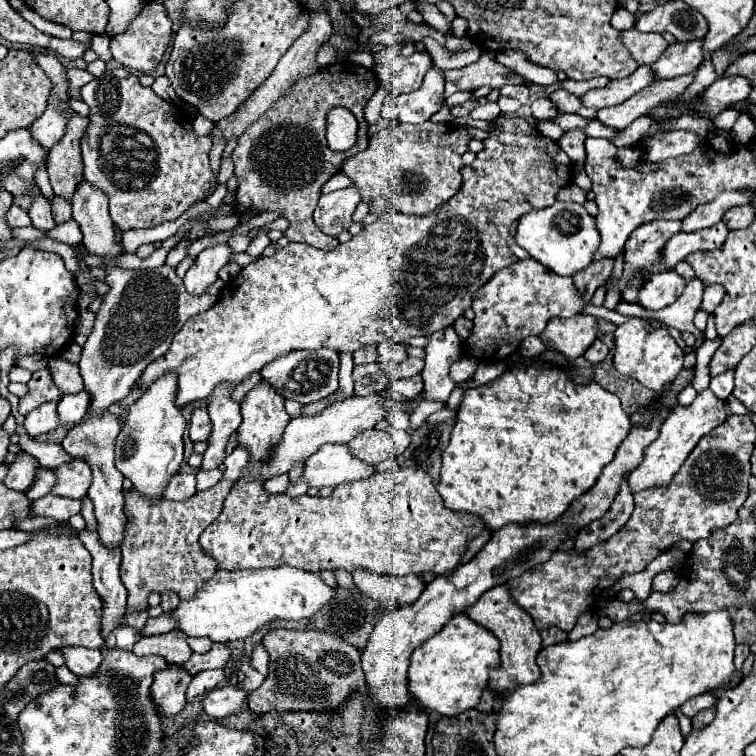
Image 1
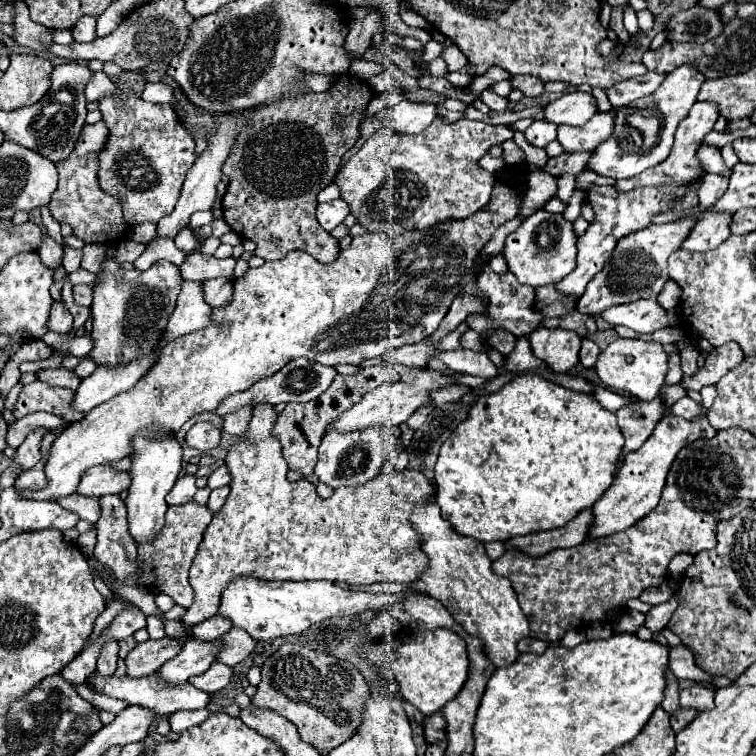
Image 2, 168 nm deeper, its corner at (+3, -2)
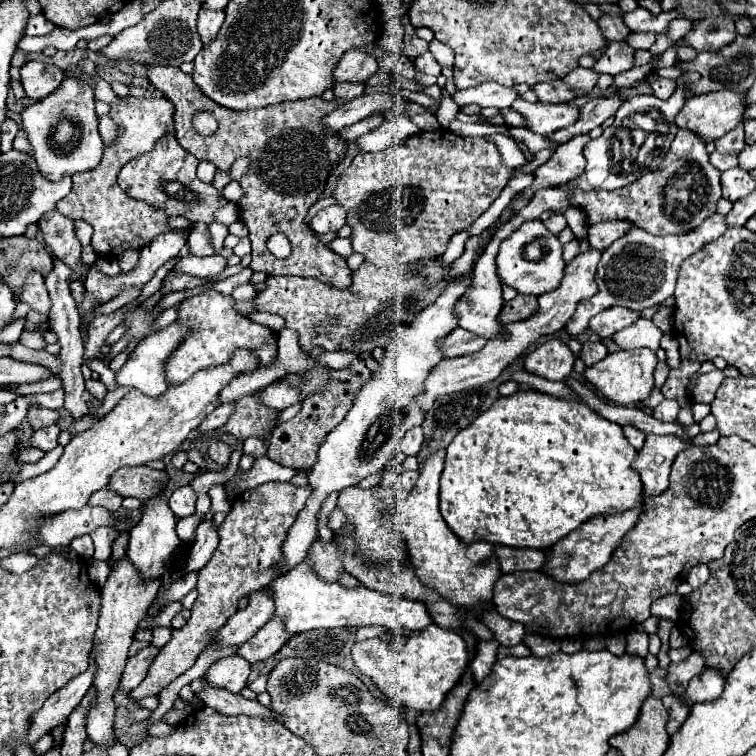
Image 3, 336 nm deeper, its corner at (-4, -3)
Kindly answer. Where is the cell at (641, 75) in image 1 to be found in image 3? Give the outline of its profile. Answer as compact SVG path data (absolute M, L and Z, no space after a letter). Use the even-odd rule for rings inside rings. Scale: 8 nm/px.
M520 96L514 100L512 108L526 116L526 128L530 128L536 134L548 136L560 128L566 128L570 124L576 124L580 118L580 106L574 102L562 102L562 104L530 104L522 100Z

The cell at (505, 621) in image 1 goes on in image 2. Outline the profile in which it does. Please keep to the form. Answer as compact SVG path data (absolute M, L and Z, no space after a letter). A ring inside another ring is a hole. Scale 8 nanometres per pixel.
M435 497L425 503L417 503L409 515L409 523L415 525L421 551L425 551L429 559L425 573L419 577L425 593L441 601L441 605L447 607L447 611L465 627L469 635L475 635L483 641L485 655L497 667L515 663L519 657L517 641L529 635L529 621L519 609L517 595L513 593L509 579L493 573L493 561L485 553L483 543L453 531L451 525L441 517Z

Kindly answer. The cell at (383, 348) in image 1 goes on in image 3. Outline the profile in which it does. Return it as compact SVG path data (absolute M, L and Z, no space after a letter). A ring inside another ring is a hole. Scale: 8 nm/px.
M456 328L448 336L440 338L440 350L442 350L444 358L456 358L456 356L474 354L484 344L486 344L484 338L472 334L468 330L464 330L464 328Z

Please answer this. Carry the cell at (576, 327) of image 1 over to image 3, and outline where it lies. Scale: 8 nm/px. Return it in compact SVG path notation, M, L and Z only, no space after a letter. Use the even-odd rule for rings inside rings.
M550 338L548 342L538 344L524 362L524 370L544 376L548 380L566 380L574 370L576 354L568 348L566 342Z

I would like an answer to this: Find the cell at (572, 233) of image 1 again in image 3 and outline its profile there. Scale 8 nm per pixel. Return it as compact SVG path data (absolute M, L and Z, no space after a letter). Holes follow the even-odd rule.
M532 220L526 222L524 226L520 226L520 230L516 230L510 238L506 238L500 246L500 254L498 254L498 270L500 270L500 280L506 282L508 286L516 288L520 294L546 294L552 292L560 286L562 278L564 278L564 268L566 262L562 258L562 244L558 240L558 236L554 236L542 220ZM538 242L542 248L542 256L538 260L528 260L526 258L526 246Z

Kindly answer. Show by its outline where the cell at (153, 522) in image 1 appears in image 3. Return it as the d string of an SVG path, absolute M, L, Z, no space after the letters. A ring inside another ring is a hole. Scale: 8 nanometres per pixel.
M90 658L90 664L88 664L86 672L74 676L64 686L64 690L56 690L44 702L44 706L38 710L36 718L32 720L32 730L30 730L30 736L28 736L28 744L30 746L34 746L40 736L44 736L46 732L50 732L58 724L66 722L66 718L70 716L70 712L80 704L84 692L92 686L96 670L98 670L98 664L96 664L94 658Z

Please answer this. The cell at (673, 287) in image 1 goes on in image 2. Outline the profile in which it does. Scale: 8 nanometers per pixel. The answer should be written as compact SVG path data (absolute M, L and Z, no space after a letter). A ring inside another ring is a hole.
M655 297L625 303L625 305L615 305L613 309L605 309L601 313L601 319L613 327L625 325L639 333L653 333L657 329L663 329L665 321L669 321L667 311L659 307Z

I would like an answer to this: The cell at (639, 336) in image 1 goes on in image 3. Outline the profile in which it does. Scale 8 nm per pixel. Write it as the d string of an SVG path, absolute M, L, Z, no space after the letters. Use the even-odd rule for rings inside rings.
M648 348L618 350L614 354L608 354L606 358L602 358L598 364L586 368L584 376L586 376L586 380L590 380L596 386L596 390L598 390L600 396L604 396L610 402L628 406L628 404L644 402L652 394L656 364L658 364L656 352L652 352Z

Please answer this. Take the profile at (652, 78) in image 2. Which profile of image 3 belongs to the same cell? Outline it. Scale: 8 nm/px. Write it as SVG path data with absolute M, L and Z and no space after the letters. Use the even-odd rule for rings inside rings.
M616 90L608 96L600 96L600 98L590 98L580 112L580 122L576 122L576 126L568 126L564 130L556 130L556 134L550 134L548 138L562 144L568 138L576 136L576 134L586 134L592 128L600 126L604 120L608 120L608 116L614 116L616 110L620 108L620 104L624 102L624 96Z

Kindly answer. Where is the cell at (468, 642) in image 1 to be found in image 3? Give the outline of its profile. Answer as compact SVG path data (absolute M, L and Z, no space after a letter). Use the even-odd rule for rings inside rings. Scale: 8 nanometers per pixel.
M428 624L424 630L384 632L378 638L356 642L352 648L356 668L374 680L374 684L392 700L418 712L434 712L446 700L446 694L462 680L468 668L468 646L452 630Z

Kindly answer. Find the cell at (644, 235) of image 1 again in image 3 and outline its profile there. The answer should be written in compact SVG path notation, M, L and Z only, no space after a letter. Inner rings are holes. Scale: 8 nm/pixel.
M720 214L706 218L700 226L696 226L694 230L686 234L654 236L642 228L632 228L624 238L616 240L604 250L602 260L598 262L598 272L596 272L598 292L592 298L580 302L580 306L576 308L576 314L568 320L566 330L572 336L578 336L580 332L588 328L588 322L592 316L612 306L644 310L648 306L656 306L664 302L666 298L674 294L680 262L688 258L690 254L694 254L696 250L700 250L700 246L716 240L722 234L724 234L724 216Z

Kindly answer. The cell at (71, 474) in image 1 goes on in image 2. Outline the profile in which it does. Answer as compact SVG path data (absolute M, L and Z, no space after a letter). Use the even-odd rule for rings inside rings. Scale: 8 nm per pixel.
M93 467L87 469L81 477L77 493L89 497L103 497L103 495L119 495L127 491L131 485L131 477L127 471L117 471L113 467Z

